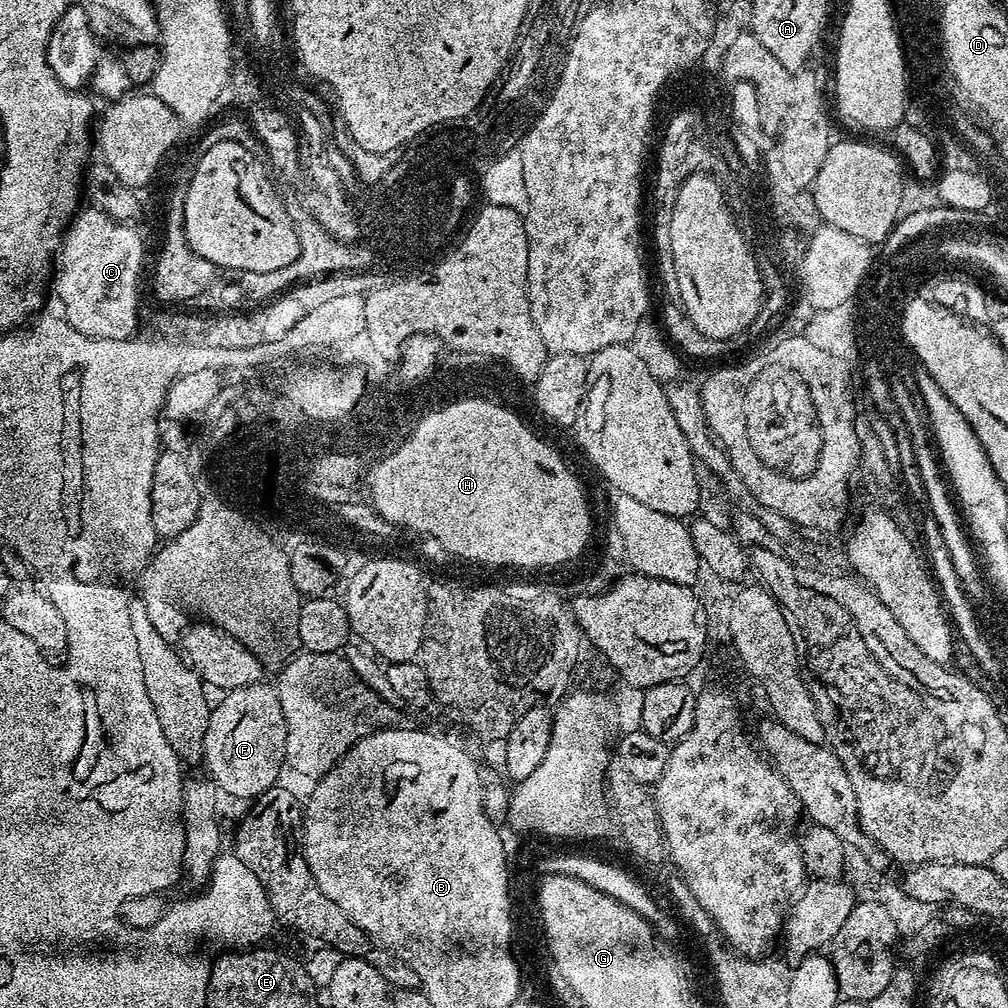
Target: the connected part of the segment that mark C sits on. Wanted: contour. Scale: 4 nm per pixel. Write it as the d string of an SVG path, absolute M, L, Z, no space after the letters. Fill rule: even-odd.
M99 206L91 207L85 212L83 209L78 218L71 221L70 231L63 239L62 249L58 254L60 277L58 272L54 280L56 296L64 303L62 315L70 326L74 326L74 330L90 338L130 340L137 335L136 327L140 324L139 284L140 271L144 268L144 240L140 237L139 230L134 228L136 226L113 220Z

